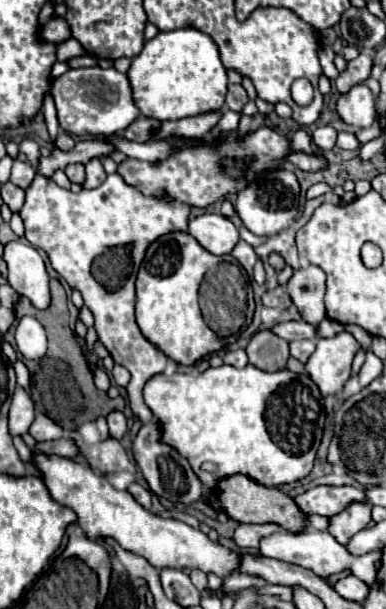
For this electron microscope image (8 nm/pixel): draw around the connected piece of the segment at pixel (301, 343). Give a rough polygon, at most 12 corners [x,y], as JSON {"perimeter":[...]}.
{"perimeter":[[293,340],[291,356],[303,364],[315,350],[313,340]]}

